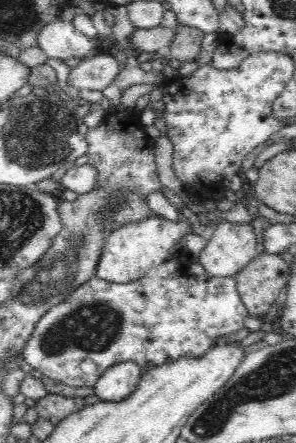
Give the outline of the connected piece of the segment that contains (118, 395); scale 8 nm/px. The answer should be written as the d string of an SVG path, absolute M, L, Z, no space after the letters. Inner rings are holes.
M132 361L115 363L97 379L94 391L101 401L119 402L128 399L137 389L141 367Z

